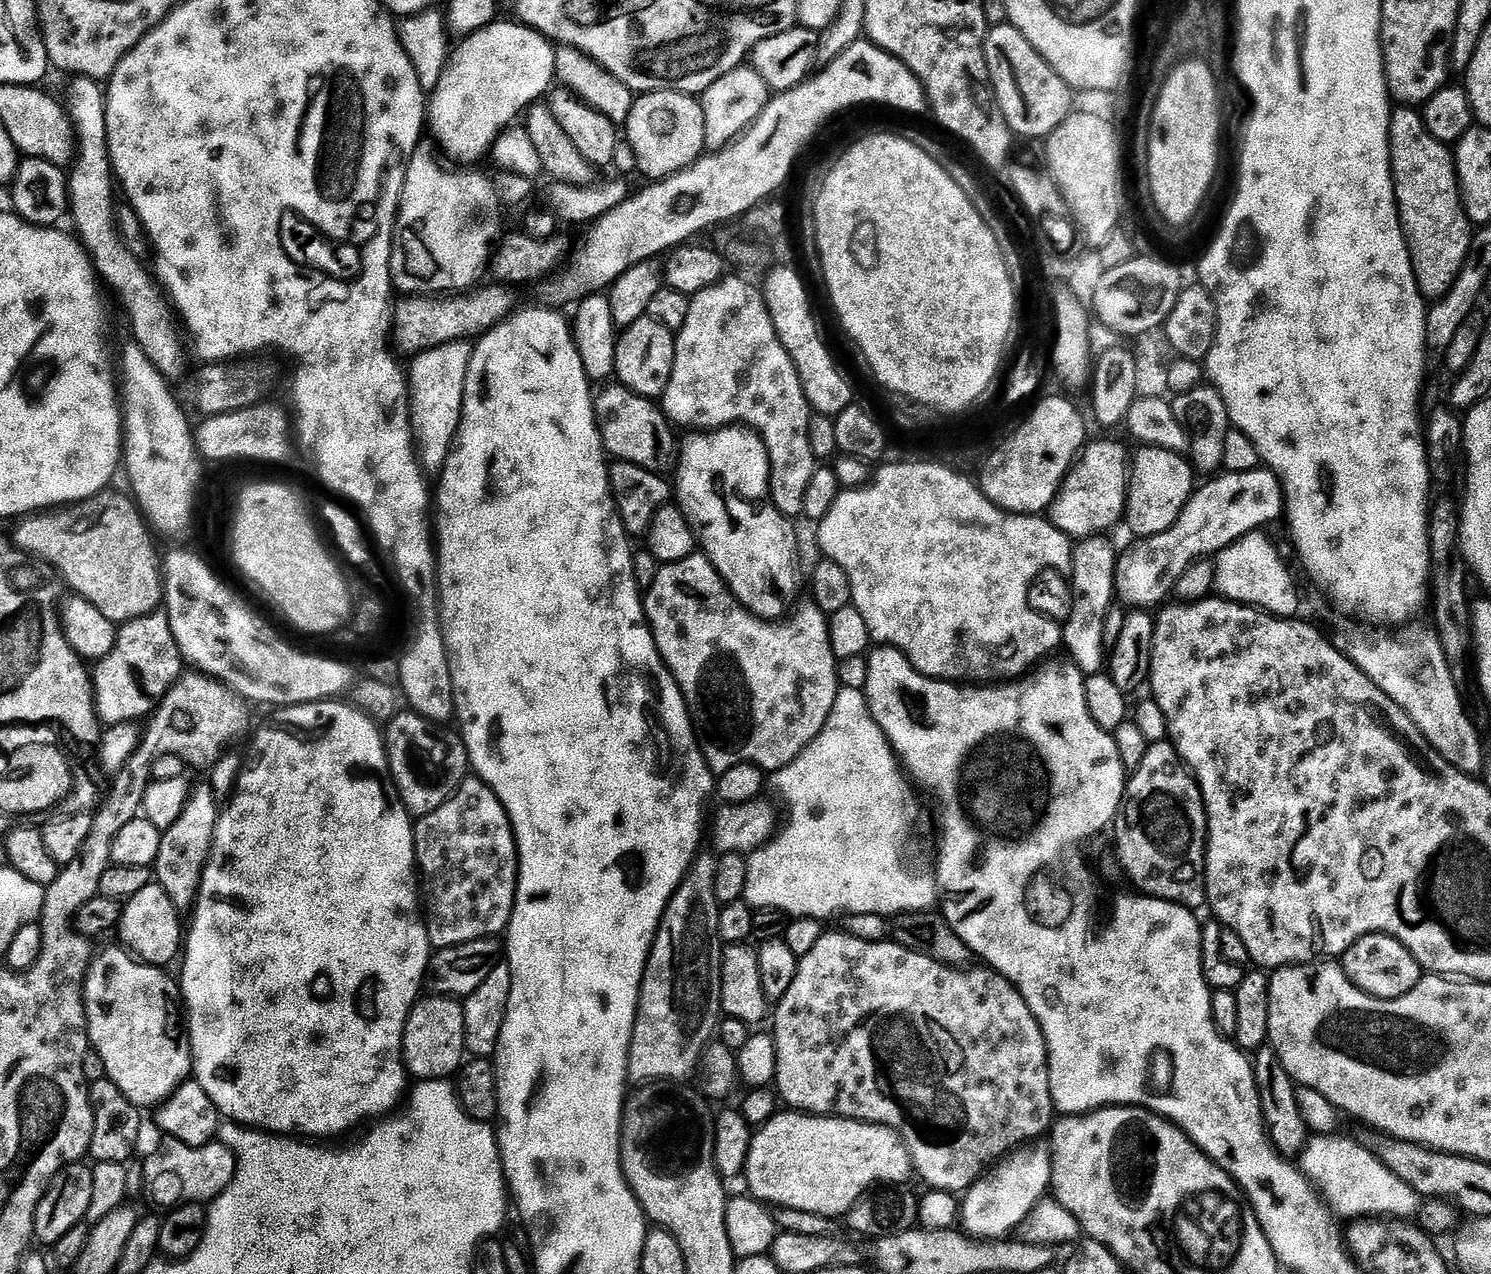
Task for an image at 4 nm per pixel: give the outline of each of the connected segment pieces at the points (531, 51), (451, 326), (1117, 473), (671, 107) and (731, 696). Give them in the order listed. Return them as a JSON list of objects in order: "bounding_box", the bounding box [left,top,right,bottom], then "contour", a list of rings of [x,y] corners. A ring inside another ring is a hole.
[{"bounding_box":[431,22,557,166],"contour":[[[493,22],[478,29],[471,36],[461,39],[460,44],[451,53],[447,61],[447,67],[441,74],[435,91],[431,97],[436,99],[436,108],[444,112],[440,120],[436,120],[436,127],[444,136],[452,136],[452,155],[449,161],[462,162],[464,166],[472,166],[475,160],[486,157],[493,151],[493,144],[499,139],[502,132],[513,123],[516,115],[533,107],[537,103],[539,96],[544,96],[548,92],[548,87],[557,79],[557,49],[553,41],[541,32],[535,32],[527,24],[513,22],[513,24],[500,24]]]},{"bounding_box":[395,286,513,354],"contour":[[[504,286],[491,287],[477,287],[472,300],[464,296],[468,294],[444,294],[441,295],[444,296],[441,300],[431,300],[428,296],[412,296],[409,300],[402,301],[397,308],[395,305],[397,346],[404,352],[419,354],[446,343],[467,341],[472,336],[479,337],[491,332],[497,325],[503,324],[513,311],[512,296],[508,293],[511,291]]]},{"bounding_box":[1046,440,1128,540],"contour":[[[1112,440],[1089,441],[1068,471],[1056,499],[1046,512],[1051,527],[1074,540],[1107,531],[1123,519],[1127,507],[1128,453]]]},{"bounding_box":[626,92,706,181],"contour":[[[646,92],[632,102],[626,121],[632,156],[649,181],[664,180],[678,174],[705,155],[706,126],[699,99],[686,92]]]},{"bounding_box":[646,560,842,774],"contour":[[[680,560],[676,564],[665,564],[659,569],[661,572],[652,580],[648,592],[646,588],[646,607],[648,609],[648,623],[652,625],[652,637],[656,639],[656,647],[660,650],[660,657],[669,665],[672,673],[682,678],[685,697],[688,707],[691,709],[692,719],[700,729],[698,732],[701,741],[708,740],[710,747],[716,751],[716,760],[720,766],[731,766],[737,763],[736,751],[740,751],[741,757],[746,758],[747,763],[756,764],[764,769],[765,773],[775,774],[781,768],[794,762],[804,753],[818,738],[818,734],[826,726],[830,710],[834,706],[834,698],[840,693],[842,681],[836,677],[838,661],[832,654],[832,635],[828,632],[829,617],[815,607],[804,608],[796,616],[793,624],[771,624],[771,619],[761,618],[749,612],[739,600],[733,596],[724,579],[718,574],[714,565],[702,560]]]}]

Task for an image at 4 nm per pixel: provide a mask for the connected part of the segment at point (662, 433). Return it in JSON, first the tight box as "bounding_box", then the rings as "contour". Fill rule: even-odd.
{"bounding_box":[593,382,676,472],"contour":[[[610,382],[597,389],[593,395],[593,404],[596,417],[603,424],[601,436],[604,449],[611,457],[614,455],[626,462],[632,462],[633,467],[643,471],[655,472],[661,471],[660,468],[666,467],[670,458],[675,457],[676,441],[674,442],[673,427],[664,415],[663,409],[649,397],[640,396],[619,382]]]}

